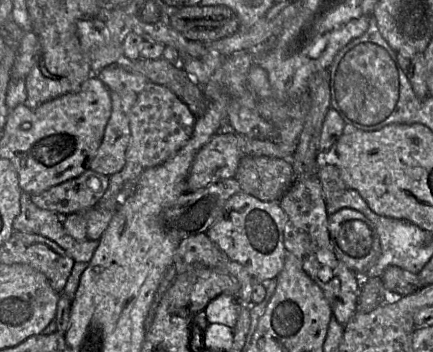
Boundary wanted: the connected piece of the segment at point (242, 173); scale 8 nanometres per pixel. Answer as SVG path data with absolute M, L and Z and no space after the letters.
M246 156L235 173L242 192L264 202L278 202L294 181L291 159Z

